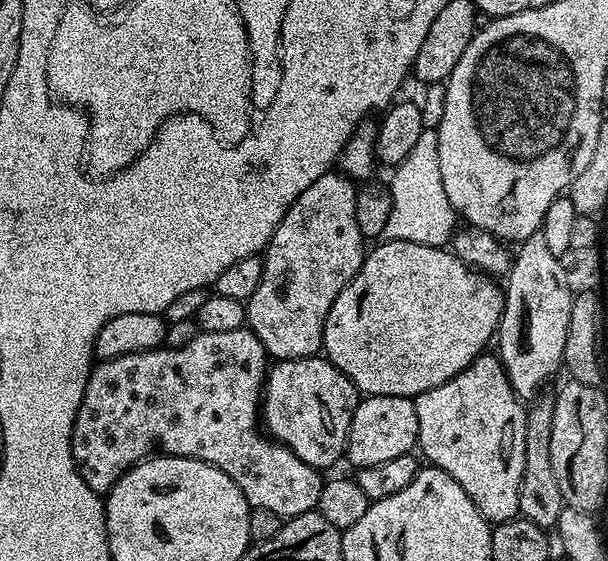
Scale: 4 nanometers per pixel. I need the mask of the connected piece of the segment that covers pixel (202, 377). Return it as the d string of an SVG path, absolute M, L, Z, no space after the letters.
M244 327L230 329L230 333L206 333L201 331L198 337L194 337L194 341L190 341L190 345L182 345L181 347L165 345L155 347L152 351L130 353L122 357L97 362L88 378L86 393L82 397L82 405L78 409L78 417L74 421L74 429L72 430L72 456L74 457L76 471L82 477L82 481L86 481L86 485L90 485L90 489L94 489L98 493L106 493L135 463L140 463L143 459L155 456L157 453L190 457L191 459L200 459L203 463L209 463L218 469L222 469L222 473L226 473L226 477L230 477L230 481L234 481L234 485L238 485L238 489L242 489L242 497L246 497L249 508L270 509L270 513L278 513L285 520L290 520L296 515L301 515L307 511L316 510L318 497L322 493L326 482L325 476L320 476L323 474L317 468L306 465L306 461L302 461L302 457L298 457L290 448L277 443L275 439L265 434L258 426L262 419L264 380L269 370L270 356L264 350L262 341L258 341L256 334Z

